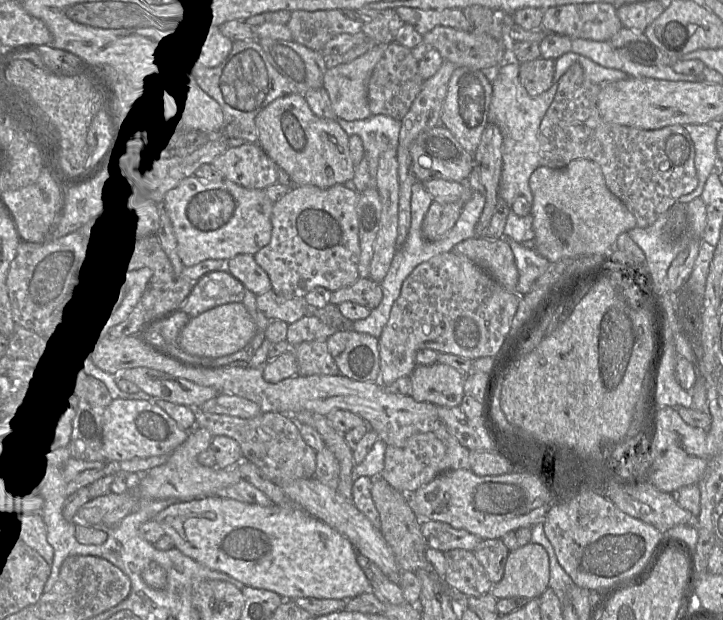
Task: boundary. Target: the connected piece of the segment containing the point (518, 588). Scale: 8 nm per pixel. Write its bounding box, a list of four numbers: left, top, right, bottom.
[489,542,549,599]

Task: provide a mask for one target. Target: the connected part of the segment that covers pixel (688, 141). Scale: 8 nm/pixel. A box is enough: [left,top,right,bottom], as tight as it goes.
[538,63,698,227]

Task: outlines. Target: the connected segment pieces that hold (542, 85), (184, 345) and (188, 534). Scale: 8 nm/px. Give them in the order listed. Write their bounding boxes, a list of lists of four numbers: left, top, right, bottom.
[[519,57,555,96],[178,302,256,359],[157,496,370,600]]

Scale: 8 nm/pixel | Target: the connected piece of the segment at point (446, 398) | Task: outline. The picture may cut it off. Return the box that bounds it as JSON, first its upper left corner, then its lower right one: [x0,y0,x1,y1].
[410,364,465,407]

